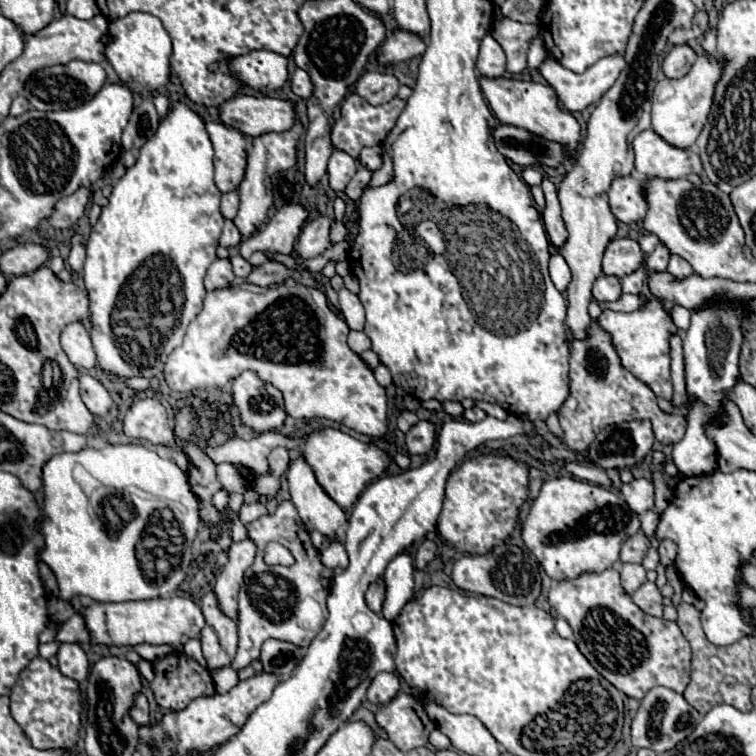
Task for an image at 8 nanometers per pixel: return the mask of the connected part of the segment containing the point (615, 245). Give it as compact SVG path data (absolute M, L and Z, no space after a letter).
M614 238L602 258L602 270L608 276L624 278L632 274L642 262L642 250L638 242L628 238Z

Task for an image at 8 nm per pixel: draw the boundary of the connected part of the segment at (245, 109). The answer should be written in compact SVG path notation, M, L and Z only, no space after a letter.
M238 94L220 106L220 120L248 136L286 132L294 124L294 104L268 96Z

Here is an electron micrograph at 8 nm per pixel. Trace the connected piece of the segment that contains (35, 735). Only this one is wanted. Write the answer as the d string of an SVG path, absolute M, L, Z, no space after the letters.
M36 656L20 674L10 692L10 710L24 728L34 748L74 748L80 728L80 690L78 684L52 668L48 660Z

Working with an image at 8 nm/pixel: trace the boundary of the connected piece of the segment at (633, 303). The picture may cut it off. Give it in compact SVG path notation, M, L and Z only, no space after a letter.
M624 294L622 296L622 300L618 300L618 302L614 302L614 304L604 304L606 308L610 308L610 310L618 310L618 312L634 312L634 310L638 310L638 308L642 308L644 304L646 304L646 296L634 296L634 294Z

